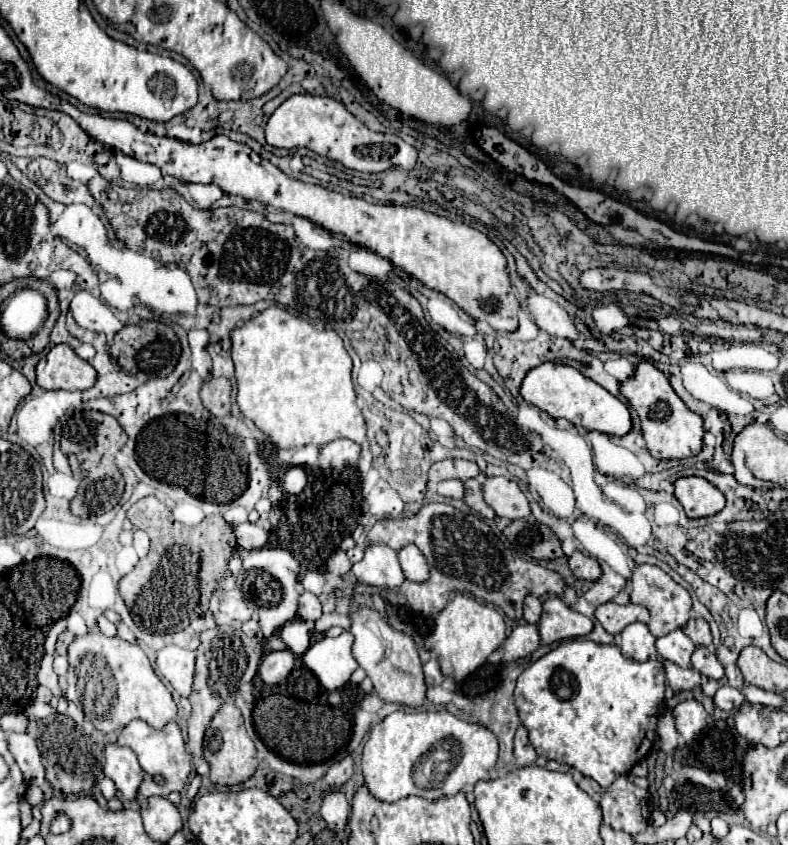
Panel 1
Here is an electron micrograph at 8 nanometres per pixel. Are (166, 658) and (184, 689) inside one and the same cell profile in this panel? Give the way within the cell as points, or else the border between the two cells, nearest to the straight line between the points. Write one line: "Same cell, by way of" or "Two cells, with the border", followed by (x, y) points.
Same cell, by way of (176, 672)

